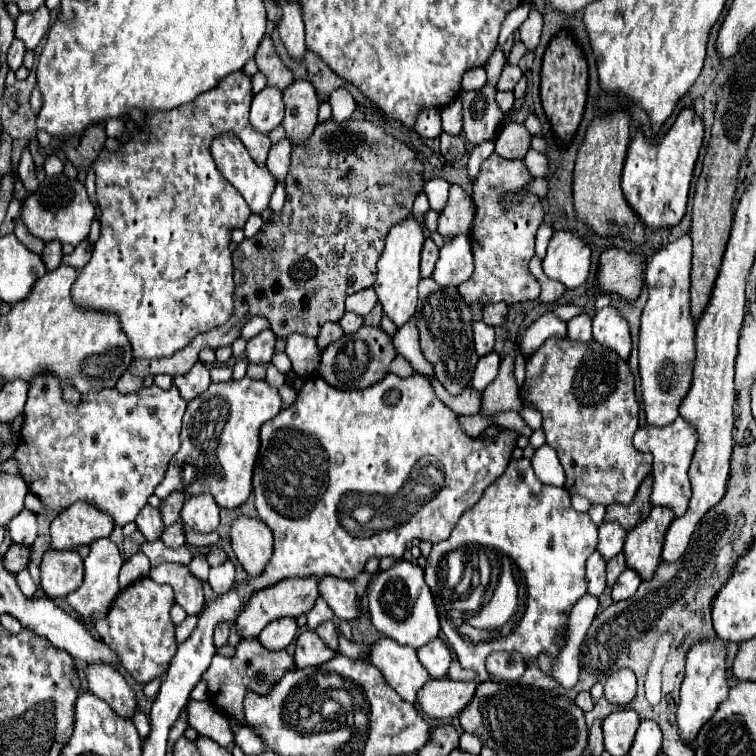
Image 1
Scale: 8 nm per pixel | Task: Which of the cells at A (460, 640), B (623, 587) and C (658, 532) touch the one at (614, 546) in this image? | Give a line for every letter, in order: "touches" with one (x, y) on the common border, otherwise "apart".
A: touches (598, 537)
B: apart
C: touches (624, 540)

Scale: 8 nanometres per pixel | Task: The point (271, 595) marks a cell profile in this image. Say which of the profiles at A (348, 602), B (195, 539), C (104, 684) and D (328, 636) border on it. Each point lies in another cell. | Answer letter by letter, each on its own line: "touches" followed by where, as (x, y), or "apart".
A: touches (318, 586)
B: apart
C: apart
D: apart

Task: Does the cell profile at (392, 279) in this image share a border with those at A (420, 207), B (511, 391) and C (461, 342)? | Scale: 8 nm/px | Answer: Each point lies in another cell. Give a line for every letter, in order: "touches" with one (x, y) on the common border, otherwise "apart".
A: touches (415, 217)
B: apart
C: touches (417, 298)

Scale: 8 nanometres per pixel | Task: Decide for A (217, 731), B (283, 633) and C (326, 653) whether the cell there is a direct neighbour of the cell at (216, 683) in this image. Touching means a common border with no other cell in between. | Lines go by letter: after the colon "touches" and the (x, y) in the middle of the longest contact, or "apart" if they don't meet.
A: touches (216, 709)
B: touches (267, 648)
C: touches (294, 661)

